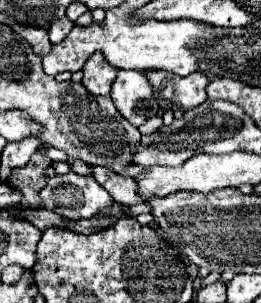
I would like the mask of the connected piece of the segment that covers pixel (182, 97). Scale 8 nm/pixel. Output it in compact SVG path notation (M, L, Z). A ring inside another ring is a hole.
M144 72L154 90L154 100L162 110L194 110L206 100L208 78L202 72L190 76L174 76L172 72Z

